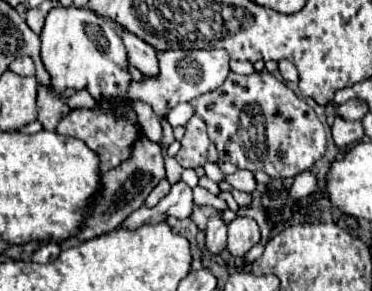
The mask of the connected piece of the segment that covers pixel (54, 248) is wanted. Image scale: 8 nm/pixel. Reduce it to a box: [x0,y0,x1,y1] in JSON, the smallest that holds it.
[32,242,60,264]

